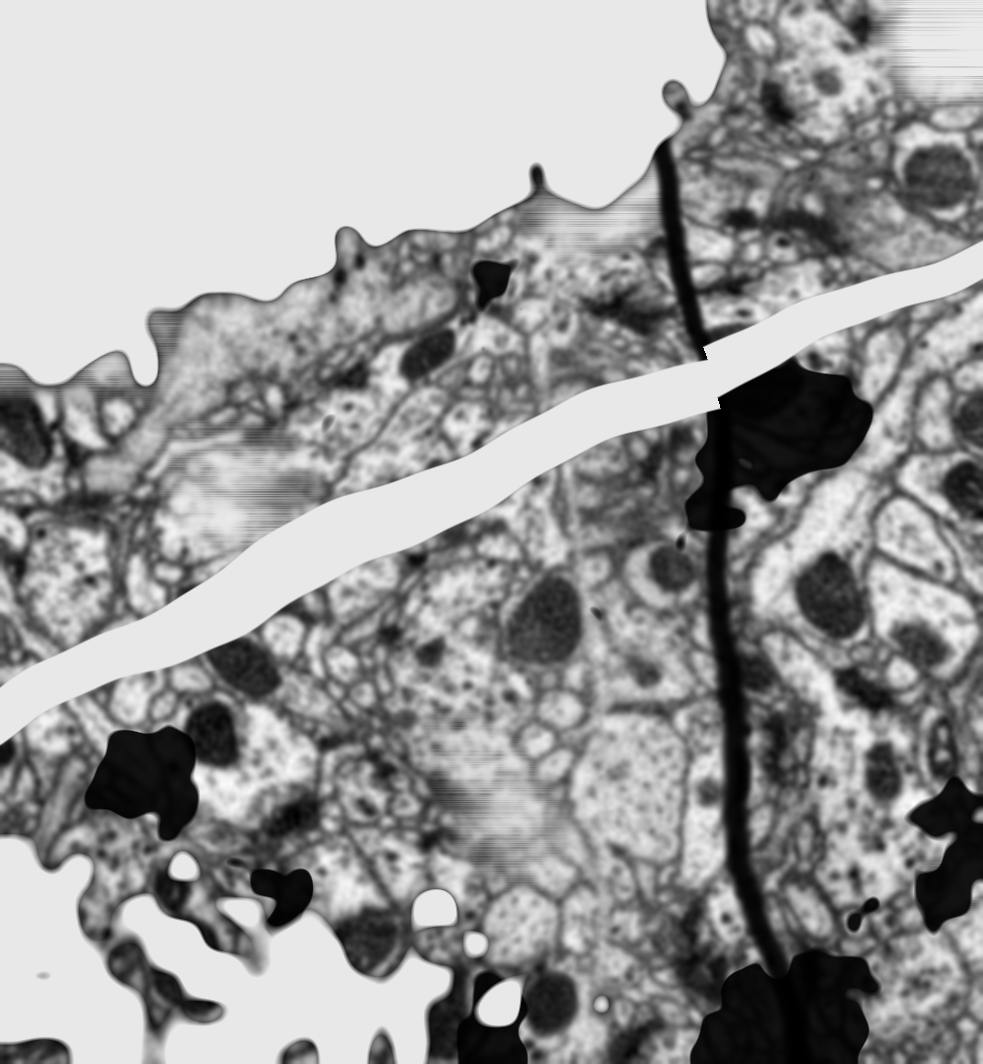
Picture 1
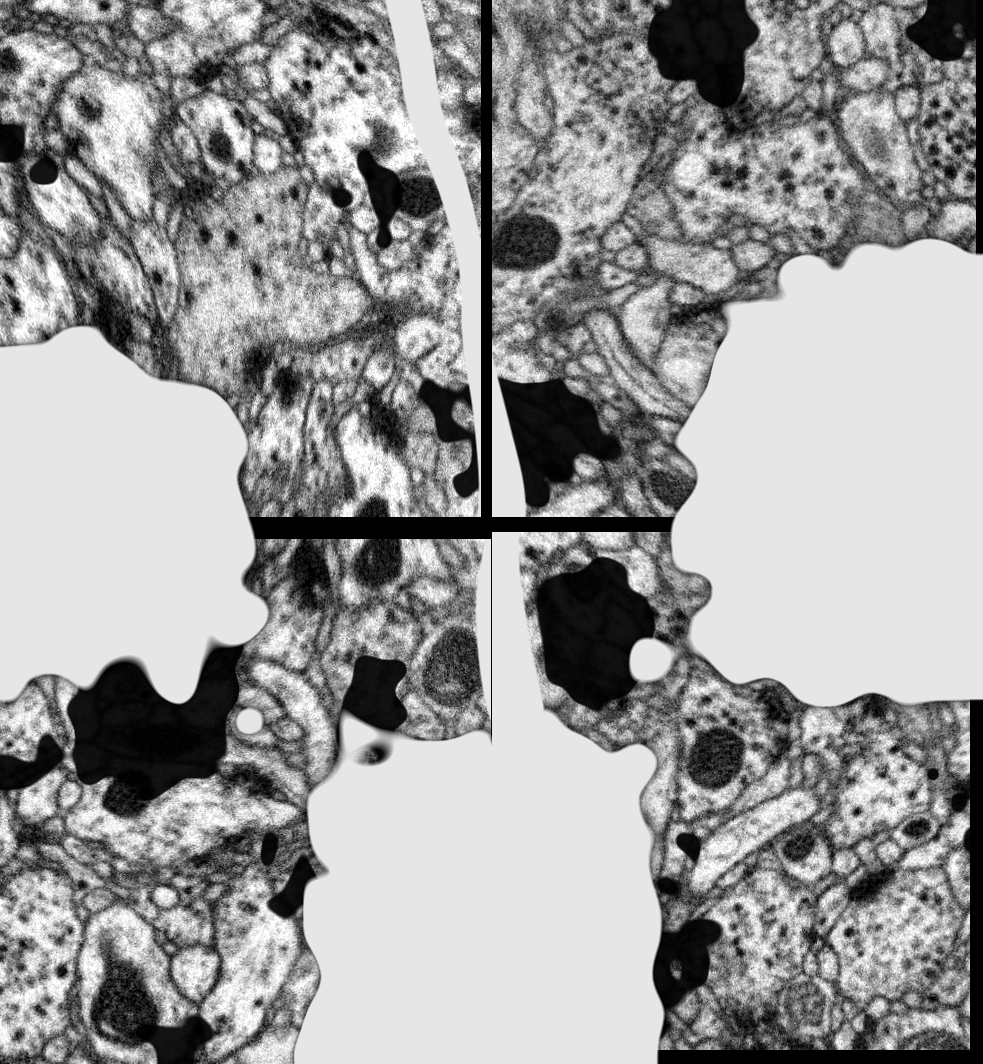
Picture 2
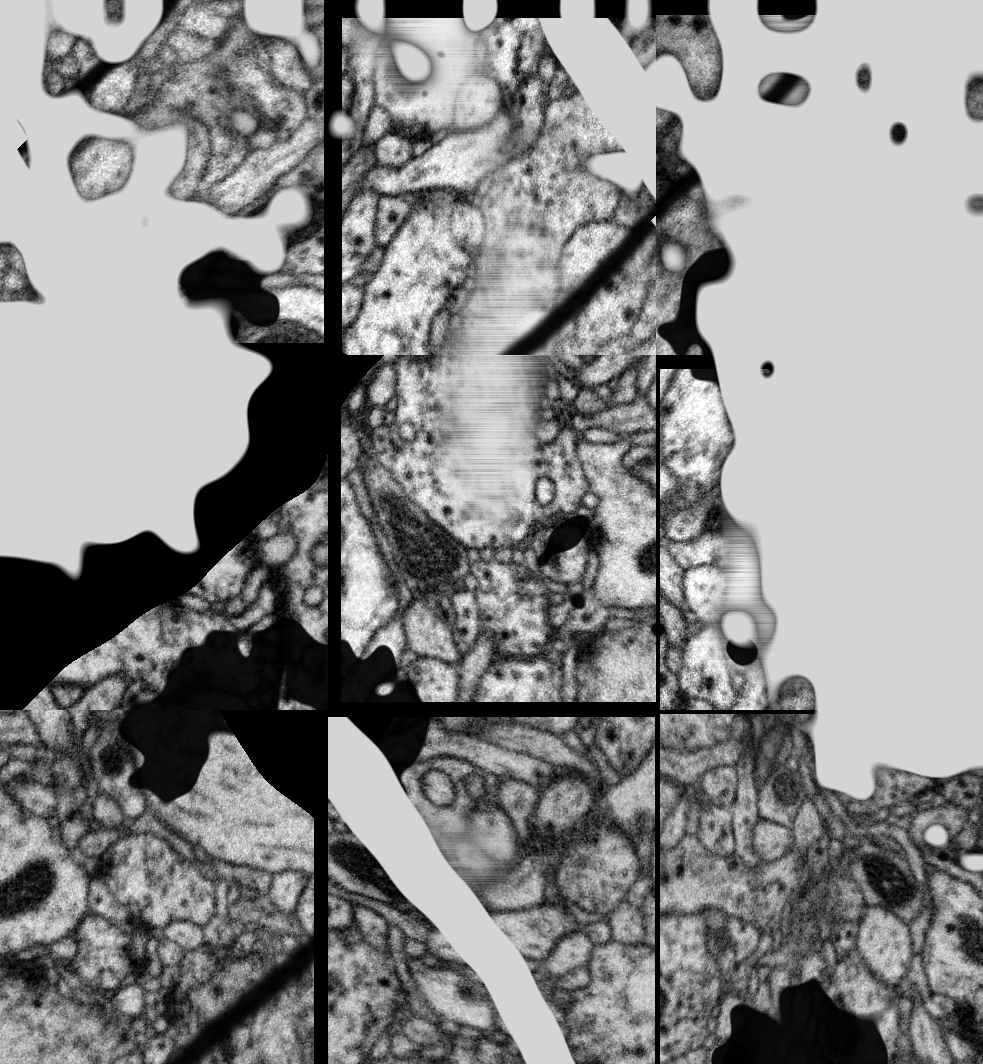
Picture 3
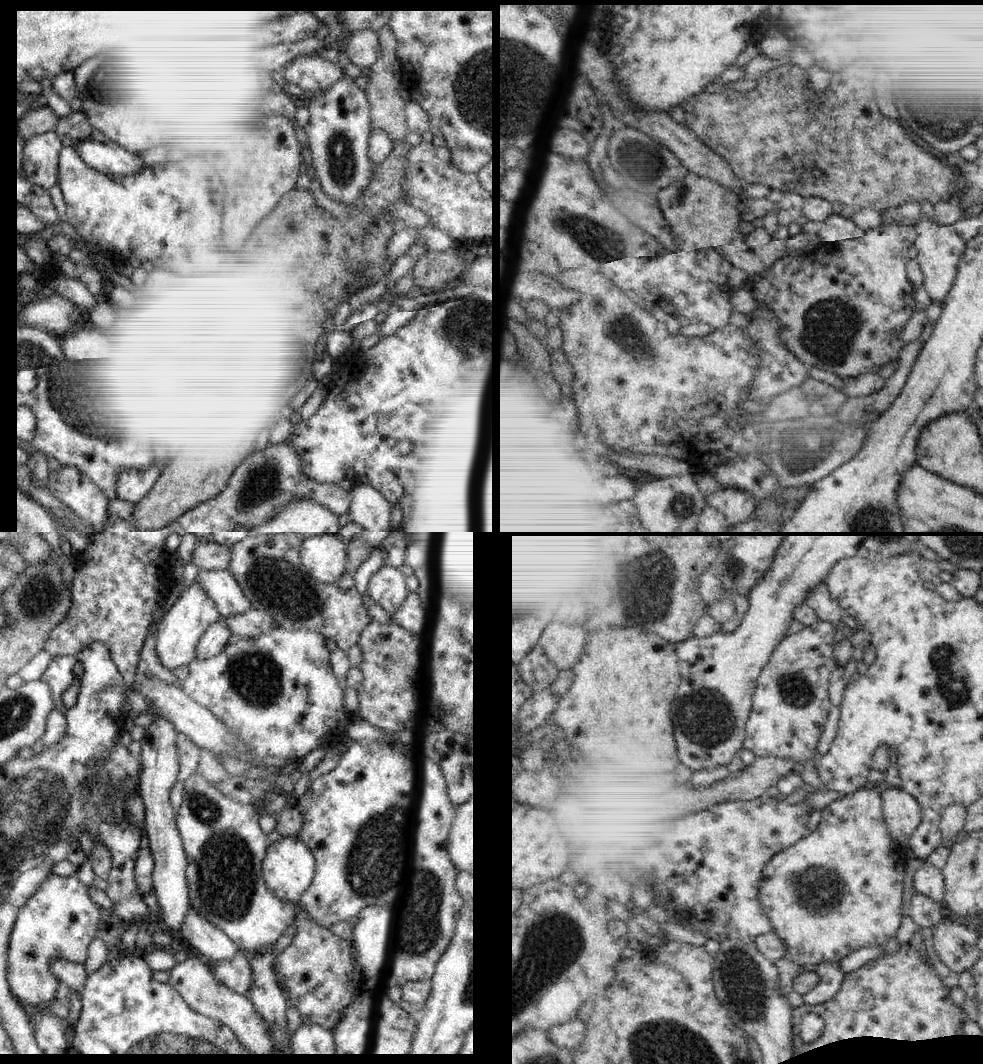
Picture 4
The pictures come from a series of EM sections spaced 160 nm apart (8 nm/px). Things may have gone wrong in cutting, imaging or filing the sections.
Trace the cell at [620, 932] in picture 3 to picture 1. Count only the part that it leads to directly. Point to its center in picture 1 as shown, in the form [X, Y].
[181, 677]

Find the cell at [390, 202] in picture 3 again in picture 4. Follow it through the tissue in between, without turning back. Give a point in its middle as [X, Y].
[313, 1048]

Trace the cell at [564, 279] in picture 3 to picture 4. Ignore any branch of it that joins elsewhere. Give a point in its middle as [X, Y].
[525, 849]

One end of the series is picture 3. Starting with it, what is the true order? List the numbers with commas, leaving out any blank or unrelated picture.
3, 2, 1, 4

